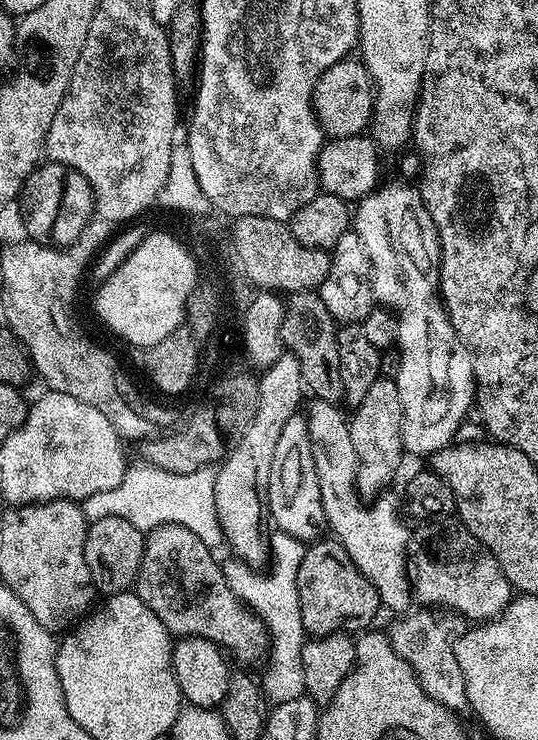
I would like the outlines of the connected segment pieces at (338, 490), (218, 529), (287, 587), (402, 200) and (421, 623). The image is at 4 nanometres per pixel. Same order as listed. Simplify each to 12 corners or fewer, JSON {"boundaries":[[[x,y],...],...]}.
{"boundaries":[[[307,401],[306,419],[331,535],[375,588],[408,524],[388,494],[364,516],[350,423]],[[142,462],[83,500],[89,522],[126,518],[145,534],[186,526],[224,544],[211,467]],[[276,530],[270,563],[235,558],[226,586],[266,626],[262,692],[305,695],[298,566],[306,544]],[[375,188],[354,230],[396,318],[404,451],[453,443],[472,357],[440,298],[420,189]],[[435,611],[401,615],[388,641],[422,690],[469,711],[454,631]]]}

